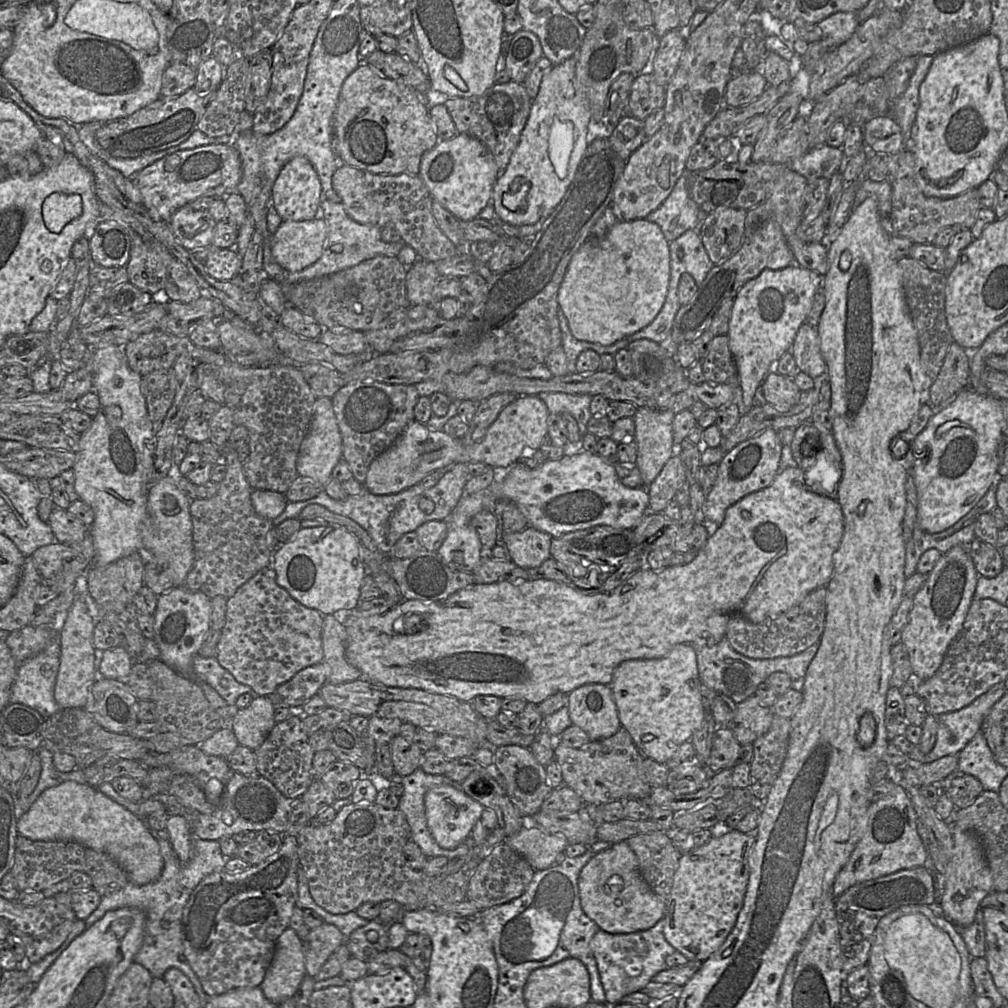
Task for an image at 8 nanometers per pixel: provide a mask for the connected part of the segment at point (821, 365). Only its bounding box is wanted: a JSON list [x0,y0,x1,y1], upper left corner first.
[791,322,827,379]

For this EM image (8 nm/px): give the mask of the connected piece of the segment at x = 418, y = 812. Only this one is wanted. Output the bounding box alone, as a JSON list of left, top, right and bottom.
[398,768,474,860]

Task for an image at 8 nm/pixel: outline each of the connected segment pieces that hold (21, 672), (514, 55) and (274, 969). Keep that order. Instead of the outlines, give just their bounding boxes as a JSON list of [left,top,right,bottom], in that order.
[[9,633,60,719],[505,29,542,83],[259,927,305,1005]]

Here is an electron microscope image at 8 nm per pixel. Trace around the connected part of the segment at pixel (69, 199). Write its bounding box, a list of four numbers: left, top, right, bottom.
[42,193,82,233]

